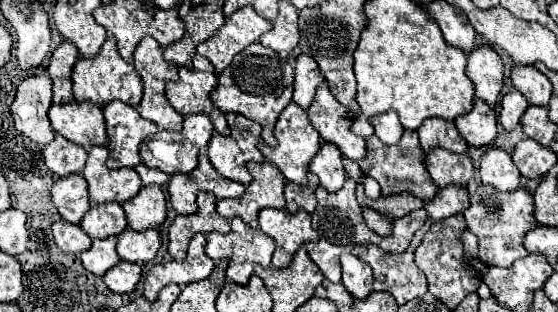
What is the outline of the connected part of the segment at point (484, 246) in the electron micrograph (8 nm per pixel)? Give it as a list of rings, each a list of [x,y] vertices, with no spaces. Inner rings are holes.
[[[481,183],[475,193],[471,193],[471,205],[465,209],[467,229],[479,237],[479,259],[487,267],[511,267],[517,259],[525,257],[523,237],[527,231],[535,229],[539,223],[533,217],[533,197],[527,189],[519,187],[515,191],[503,193],[491,185]]]

